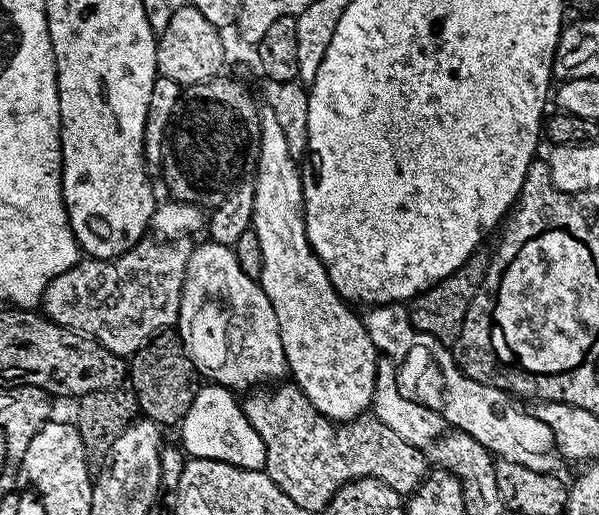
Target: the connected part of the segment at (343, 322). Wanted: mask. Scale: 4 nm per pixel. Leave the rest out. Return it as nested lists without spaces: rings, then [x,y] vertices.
[[[260,108],[260,148],[254,161],[254,214],[251,231],[258,234],[262,246],[262,274],[258,281],[261,290],[270,298],[282,334],[282,350],[286,354],[288,371],[296,387],[301,388],[310,402],[328,420],[343,422],[365,415],[372,408],[376,385],[378,351],[370,340],[363,319],[351,312],[344,297],[336,293],[328,270],[310,246],[304,225],[304,181],[297,157],[290,154],[286,133],[274,118],[274,110]]]

